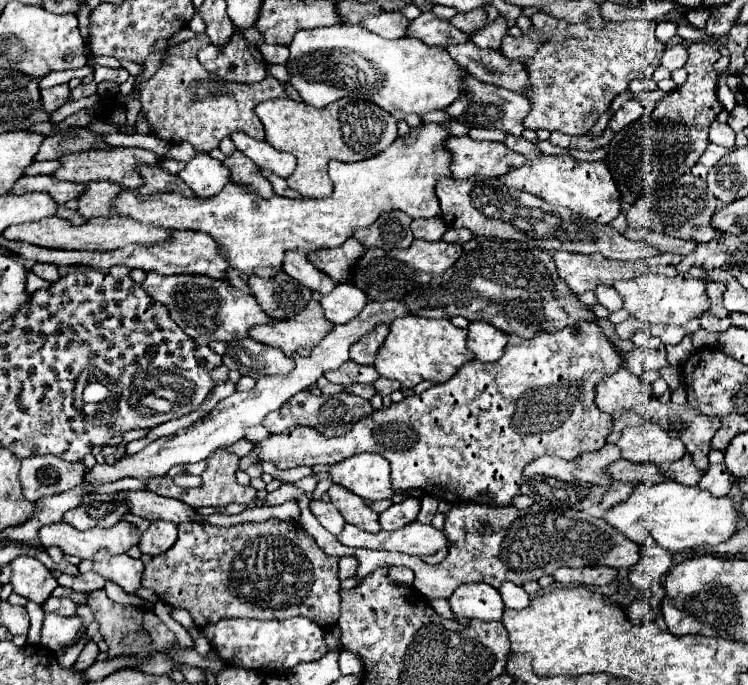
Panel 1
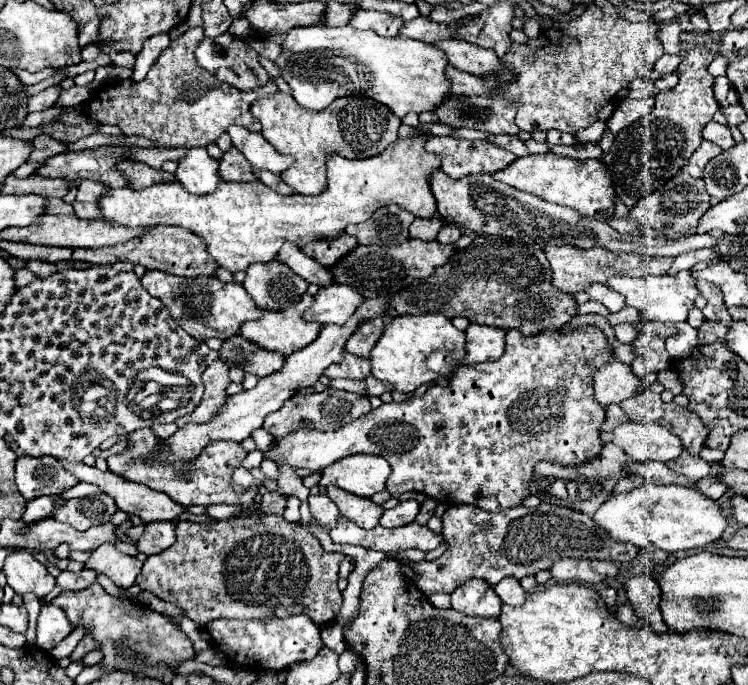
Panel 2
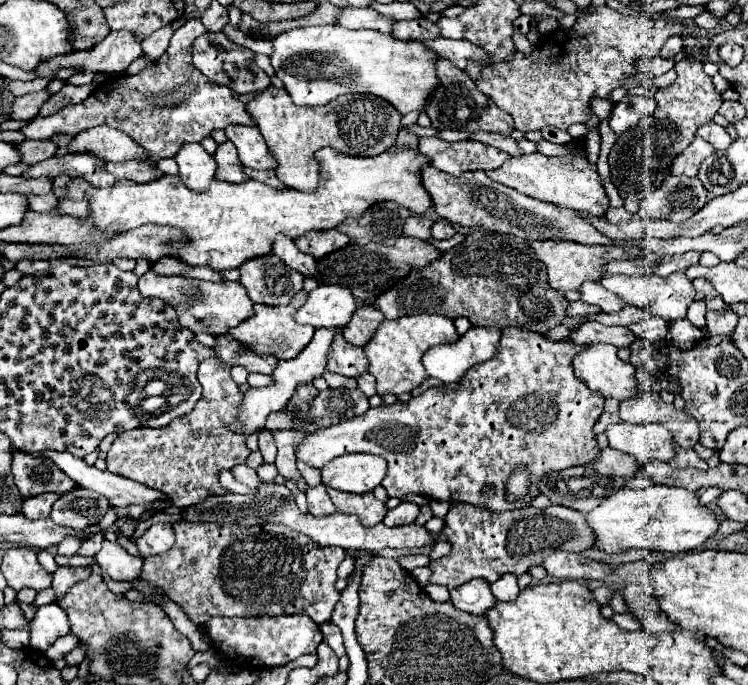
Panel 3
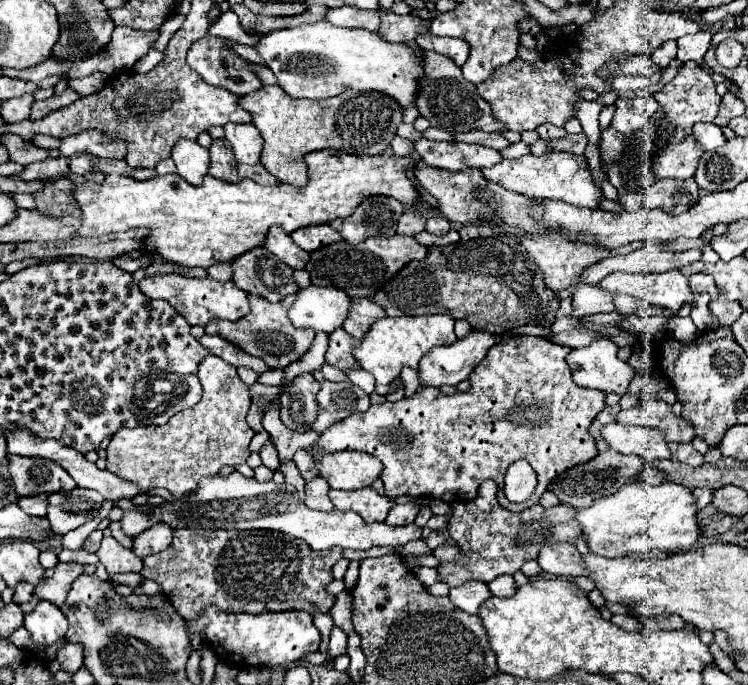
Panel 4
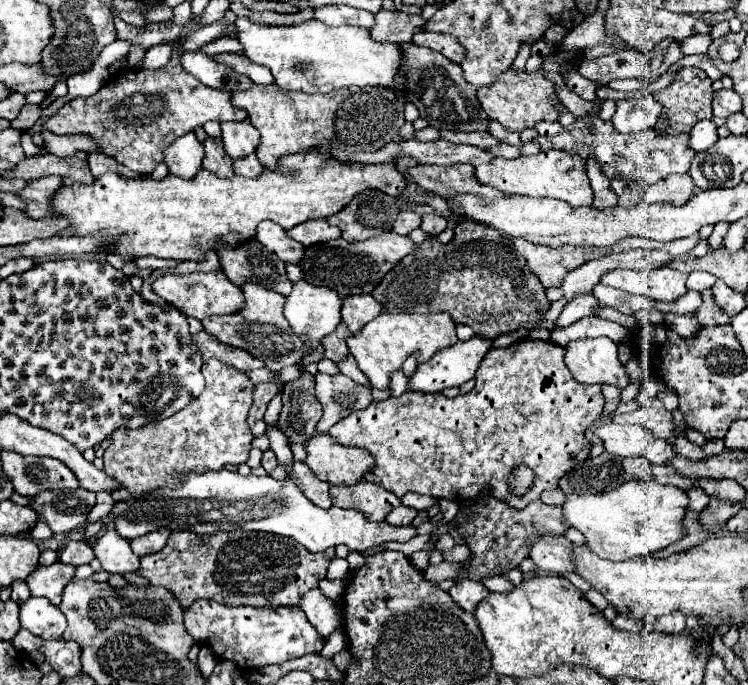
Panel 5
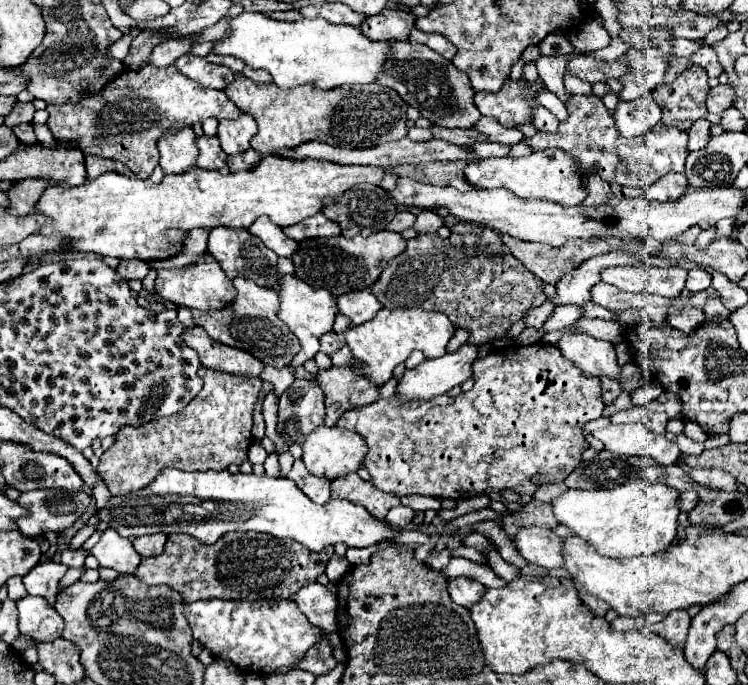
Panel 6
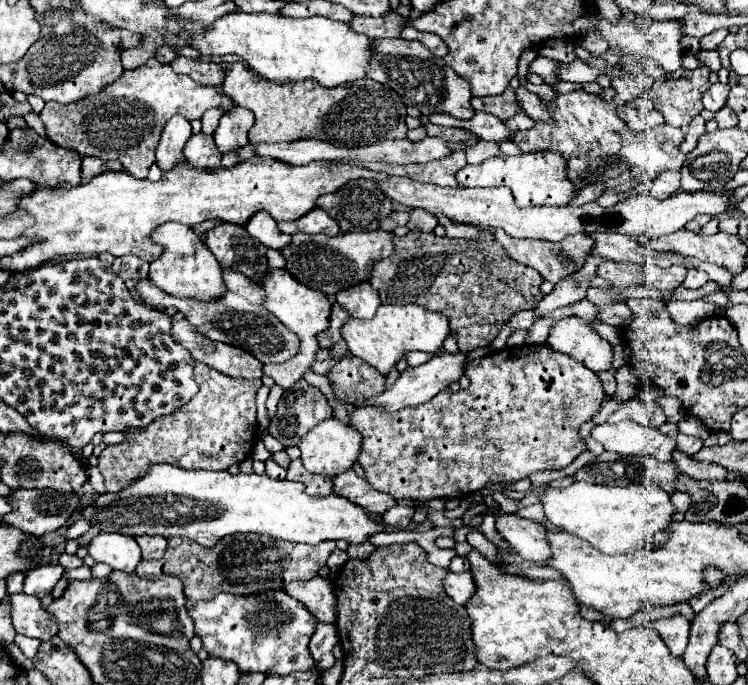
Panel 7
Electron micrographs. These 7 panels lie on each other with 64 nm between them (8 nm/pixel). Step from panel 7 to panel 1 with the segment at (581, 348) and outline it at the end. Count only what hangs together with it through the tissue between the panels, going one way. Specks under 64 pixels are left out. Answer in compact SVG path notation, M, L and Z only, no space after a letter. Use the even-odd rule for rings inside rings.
M624 364L614 372L600 380L596 388L596 406L602 412L620 412L632 410L636 404L652 396L652 386L634 376Z

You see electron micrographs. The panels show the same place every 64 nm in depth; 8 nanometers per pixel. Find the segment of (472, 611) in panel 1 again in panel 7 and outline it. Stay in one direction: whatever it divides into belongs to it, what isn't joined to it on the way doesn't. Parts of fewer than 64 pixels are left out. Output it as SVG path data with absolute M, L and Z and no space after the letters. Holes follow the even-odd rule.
M448 570L446 578L444 578L444 590L456 604L466 604L466 600L472 598L472 594L476 592L476 584L474 584L474 578L470 572L456 574L456 572Z

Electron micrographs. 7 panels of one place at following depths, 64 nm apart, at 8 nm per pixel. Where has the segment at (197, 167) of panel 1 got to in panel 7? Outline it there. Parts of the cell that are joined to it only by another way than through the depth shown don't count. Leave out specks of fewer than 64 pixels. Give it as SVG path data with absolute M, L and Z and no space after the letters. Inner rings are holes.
M174 116L172 120L168 120L168 124L164 126L164 132L160 134L160 142L156 148L158 168L170 170L176 162L184 160L182 148L190 136L192 136L192 128L184 116Z

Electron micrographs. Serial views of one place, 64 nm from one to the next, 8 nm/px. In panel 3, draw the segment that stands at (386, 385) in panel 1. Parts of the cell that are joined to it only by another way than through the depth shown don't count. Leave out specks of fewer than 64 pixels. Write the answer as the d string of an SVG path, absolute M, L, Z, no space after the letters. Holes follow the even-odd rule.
M368 372L362 374L362 376L358 376L356 382L358 382L358 388L360 388L366 396L374 396L374 394L376 394L376 382L374 382L374 378L372 378Z

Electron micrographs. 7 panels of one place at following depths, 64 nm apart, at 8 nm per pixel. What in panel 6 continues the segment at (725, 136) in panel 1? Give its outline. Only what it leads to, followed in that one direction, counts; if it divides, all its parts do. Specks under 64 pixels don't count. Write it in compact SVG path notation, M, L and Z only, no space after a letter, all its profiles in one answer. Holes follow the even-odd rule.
M704 118L696 120L696 124L692 124L692 128L688 130L688 150L700 150L706 146L706 142L710 138L708 126L710 126L710 122Z

